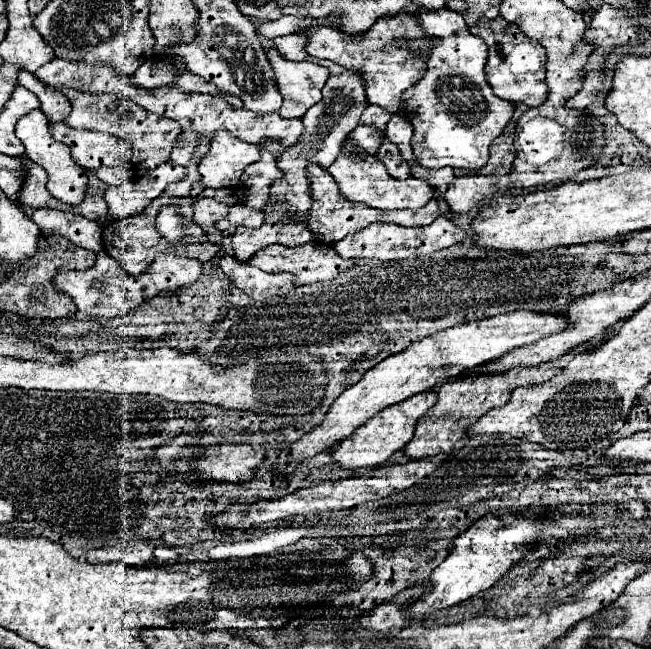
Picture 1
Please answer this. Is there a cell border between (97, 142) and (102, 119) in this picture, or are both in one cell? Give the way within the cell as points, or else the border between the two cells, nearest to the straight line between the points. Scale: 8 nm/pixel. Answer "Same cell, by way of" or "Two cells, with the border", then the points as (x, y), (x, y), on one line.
Two cells, with the border (65, 122), (66, 125), (76, 129), (104, 132), (122, 141), (131, 143), (133, 151), (131, 162)

